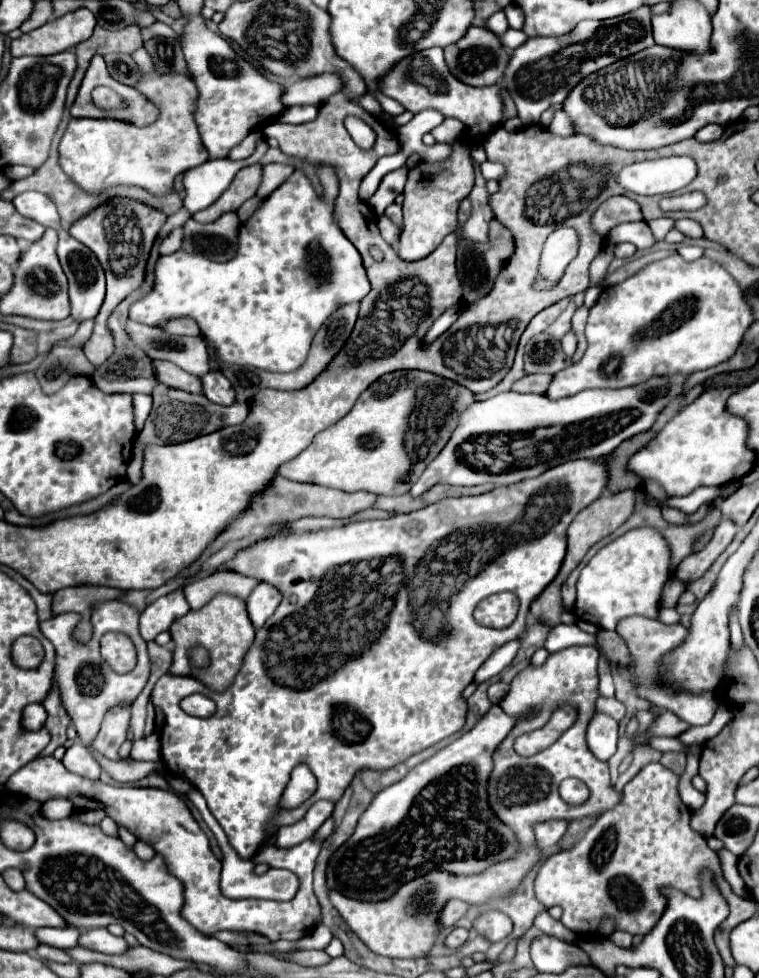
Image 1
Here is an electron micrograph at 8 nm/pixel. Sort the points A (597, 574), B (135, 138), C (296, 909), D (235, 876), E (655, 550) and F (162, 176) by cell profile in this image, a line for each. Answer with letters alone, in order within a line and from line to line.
A E
B F
C
D

